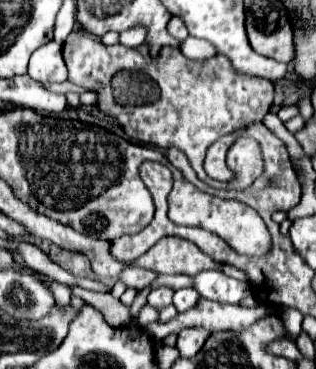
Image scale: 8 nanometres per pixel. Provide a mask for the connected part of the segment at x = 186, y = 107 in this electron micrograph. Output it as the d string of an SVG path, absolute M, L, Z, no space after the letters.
M82 27L74 29L68 35L68 39L64 43L64 61L68 63L68 79L74 85L96 91L100 95L98 109L108 113L110 117L118 119L128 137L138 139L146 145L162 147L162 149L166 149L170 145L178 147L180 151L186 153L192 169L198 175L198 179L202 179L210 187L216 187L216 189L246 189L254 183L254 179L258 175L262 175L262 157L260 157L258 143L254 139L236 139L236 143L230 147L228 167L236 173L236 177L230 183L220 183L220 181L210 179L204 173L202 163L204 163L204 155L206 155L208 147L218 137L228 135L236 129L242 129L242 125L248 125L250 121L262 121L262 117L270 111L270 105L272 105L272 99L274 99L274 83L272 81L266 81L266 79L260 79L260 77L234 75L230 61L226 61L226 57L222 57L222 55L214 55L210 61L198 63L198 61L186 59L180 53L178 47L166 47L166 49L160 51L158 57L150 57L150 53L144 45L140 45L136 49L126 49L122 45L106 47L98 39L90 37L90 33Z

